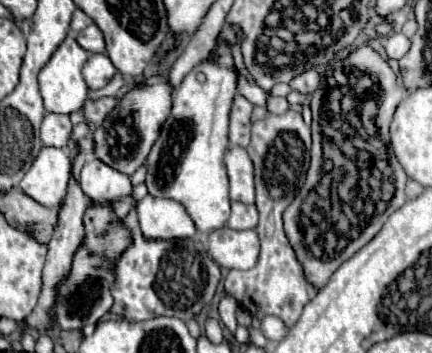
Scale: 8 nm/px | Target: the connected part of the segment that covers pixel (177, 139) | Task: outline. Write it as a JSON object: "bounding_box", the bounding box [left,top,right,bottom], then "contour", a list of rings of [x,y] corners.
{"bounding_box":[146,23,242,235],"contour":[[[224,23],[216,37],[214,57],[196,65],[176,89],[172,113],[146,159],[148,195],[180,203],[202,235],[224,227],[230,217],[228,175],[222,159],[230,145],[228,121],[232,101],[238,93],[238,71],[232,47],[240,45],[240,41],[242,29],[238,25]]]}

